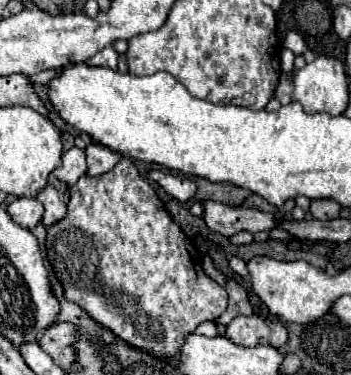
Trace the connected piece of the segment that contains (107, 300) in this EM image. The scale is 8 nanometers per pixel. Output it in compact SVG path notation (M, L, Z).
M122 157L120 163L106 175L102 177L90 177L90 175L82 175L78 179L76 185L70 187L70 201L68 201L68 215L54 223L52 227L48 227L48 237L46 237L46 257L54 269L54 275L56 279L62 283L62 289L64 289L64 297L72 303L76 303L78 307L82 307L84 311L90 313L90 317L100 323L102 327L110 329L118 339L126 341L130 347L136 347L136 349L142 349L158 359L170 359L170 357L178 357L186 337L190 333L196 331L196 327L204 321L216 321L224 311L226 311L226 305L228 305L228 293L222 285L218 285L214 279L210 279L204 269L202 269L202 259L200 255L196 253L196 249L188 243L186 235L182 233L182 229L178 227L178 223L172 221L172 217L168 215L164 203L156 197L154 189L148 185L146 179L142 179L136 171L136 167L132 165L132 161L128 157Z

